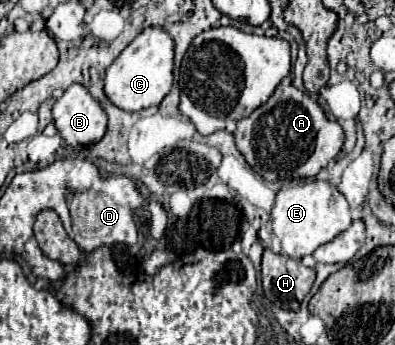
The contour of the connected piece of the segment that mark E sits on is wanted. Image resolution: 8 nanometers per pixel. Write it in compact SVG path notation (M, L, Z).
M316 179L284 185L276 195L276 203L270 215L272 215L274 235L282 243L282 253L292 259L302 259L306 255L312 255L314 249L318 249L324 243L330 243L352 223L350 207L344 195L328 181L316 181Z

